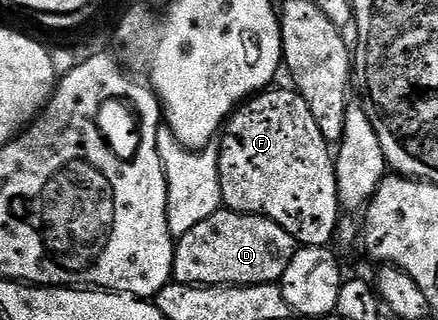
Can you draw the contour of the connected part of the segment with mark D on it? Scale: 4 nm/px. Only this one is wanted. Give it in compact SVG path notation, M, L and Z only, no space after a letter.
M220 210L205 222L197 222L189 234L175 240L175 257L171 275L176 284L196 286L246 286L248 284L273 284L282 281L289 262L293 262L297 245L294 238L277 222L263 216L249 216L245 212Z

